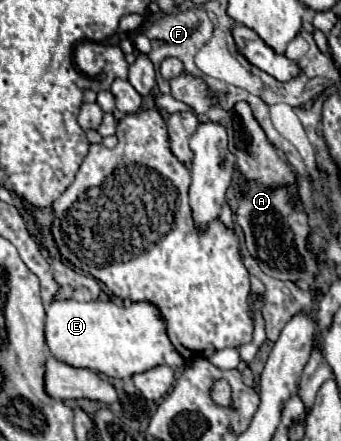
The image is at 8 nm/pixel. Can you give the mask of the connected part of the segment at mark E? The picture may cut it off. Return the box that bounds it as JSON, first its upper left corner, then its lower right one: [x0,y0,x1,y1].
[45,300,183,378]

